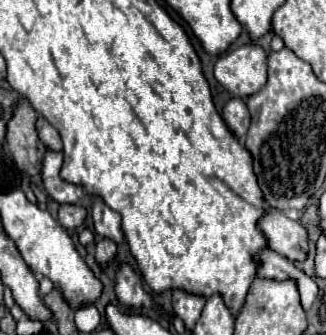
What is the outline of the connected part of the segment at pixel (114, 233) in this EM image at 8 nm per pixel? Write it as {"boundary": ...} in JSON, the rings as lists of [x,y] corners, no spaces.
{"boundary":[[[98,197],[92,203],[92,219],[94,219],[94,229],[100,237],[112,239],[118,245],[124,241],[124,235],[122,235],[122,229],[120,229],[120,215],[116,211],[112,211]]]}

